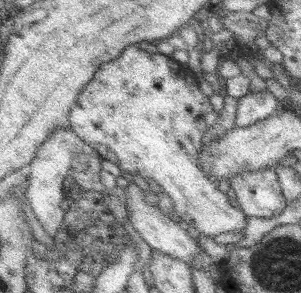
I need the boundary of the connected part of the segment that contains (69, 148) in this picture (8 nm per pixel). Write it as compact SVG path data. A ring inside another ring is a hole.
M56 128L54 133L48 135L48 139L38 146L28 168L27 186L24 198L32 210L32 214L40 223L42 230L53 238L59 238L59 228L63 226L65 211L60 208L62 198L62 184L69 174L70 162L76 154L82 152L90 155L96 154L92 148L88 147L82 140L79 140L74 134L66 128Z

